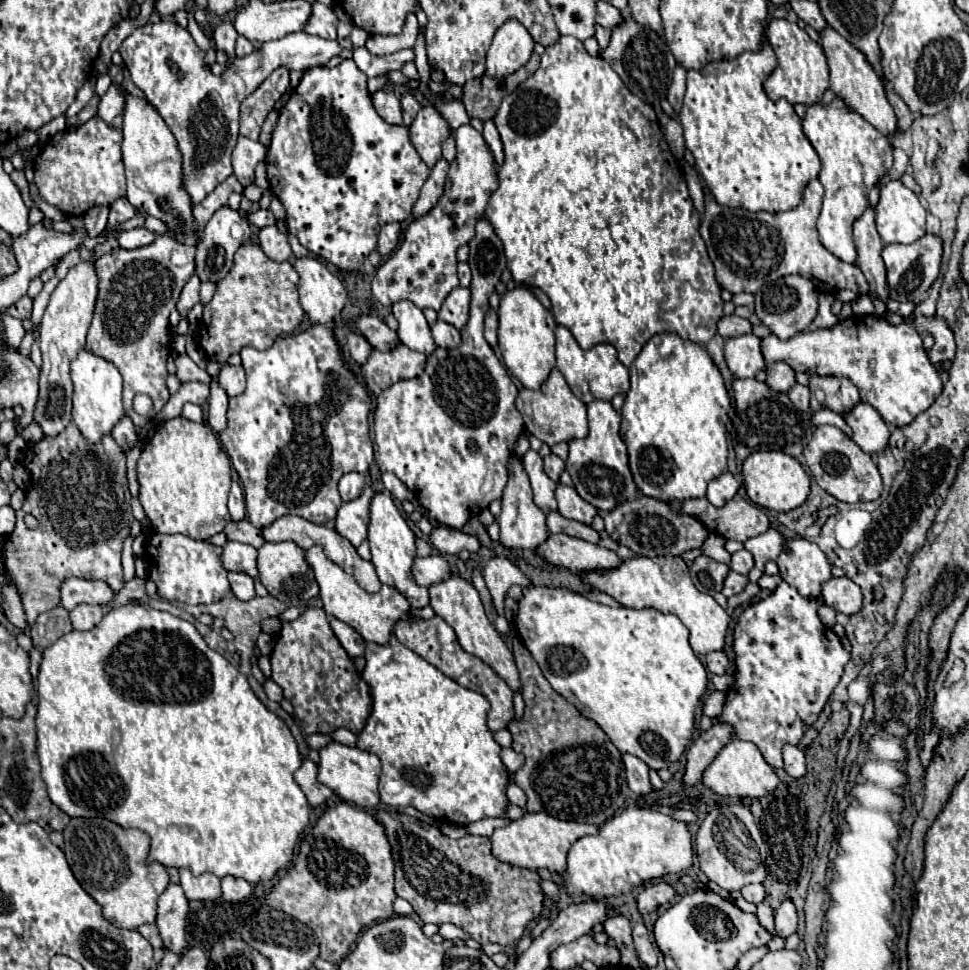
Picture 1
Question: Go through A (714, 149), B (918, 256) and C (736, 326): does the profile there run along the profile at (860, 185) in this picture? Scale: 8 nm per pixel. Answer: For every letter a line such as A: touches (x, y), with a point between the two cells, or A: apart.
A: touches (812, 147)
B: apart
C: apart

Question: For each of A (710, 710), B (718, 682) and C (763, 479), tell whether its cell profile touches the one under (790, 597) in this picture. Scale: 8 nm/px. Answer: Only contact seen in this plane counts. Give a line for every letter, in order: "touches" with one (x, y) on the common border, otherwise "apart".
A: touches (722, 707)
B: touches (732, 682)
C: apart

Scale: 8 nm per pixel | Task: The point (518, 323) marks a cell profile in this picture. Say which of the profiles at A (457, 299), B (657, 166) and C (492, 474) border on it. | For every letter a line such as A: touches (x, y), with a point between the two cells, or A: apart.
A: apart
B: touches (554, 318)
C: touches (506, 367)

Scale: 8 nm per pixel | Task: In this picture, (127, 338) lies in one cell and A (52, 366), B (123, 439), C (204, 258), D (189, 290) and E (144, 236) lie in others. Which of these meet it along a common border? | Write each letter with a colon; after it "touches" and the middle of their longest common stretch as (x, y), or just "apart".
A: touches (95, 301)
B: touches (132, 421)
C: touches (194, 258)
D: touches (181, 289)
E: touches (138, 247)

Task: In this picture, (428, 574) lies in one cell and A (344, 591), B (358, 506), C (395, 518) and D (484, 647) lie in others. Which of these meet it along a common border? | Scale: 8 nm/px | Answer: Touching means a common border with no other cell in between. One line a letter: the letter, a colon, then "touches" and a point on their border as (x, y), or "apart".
A: apart
B: apart
C: touches (412, 578)
D: touches (440, 580)

